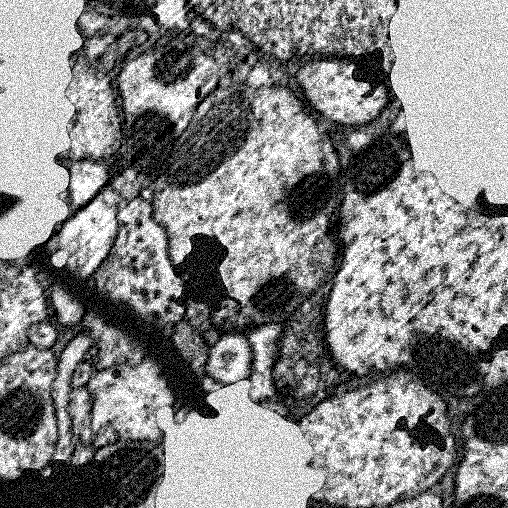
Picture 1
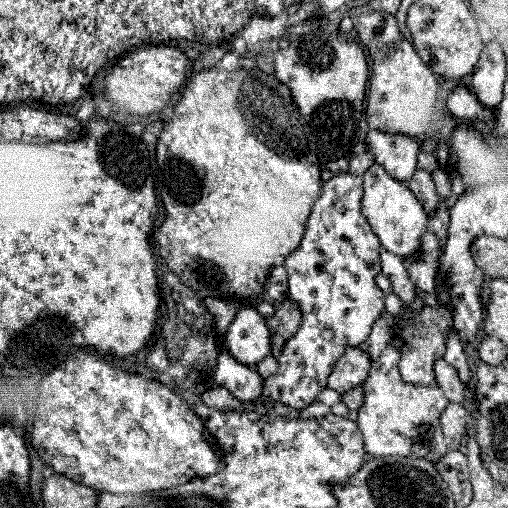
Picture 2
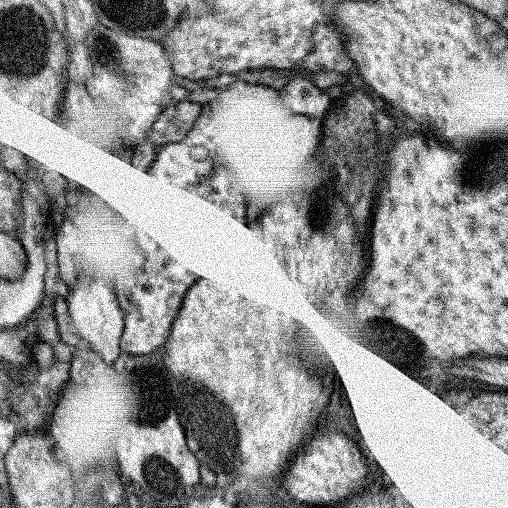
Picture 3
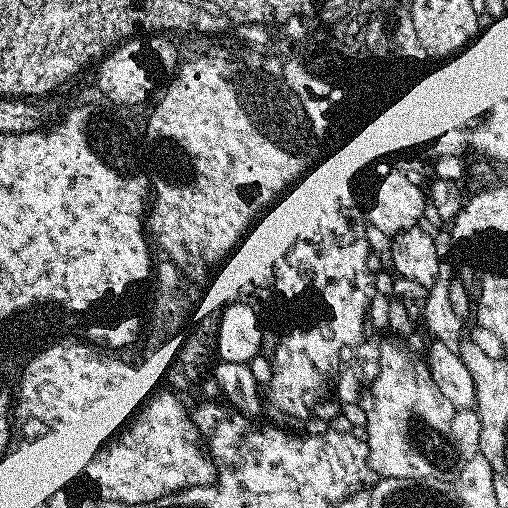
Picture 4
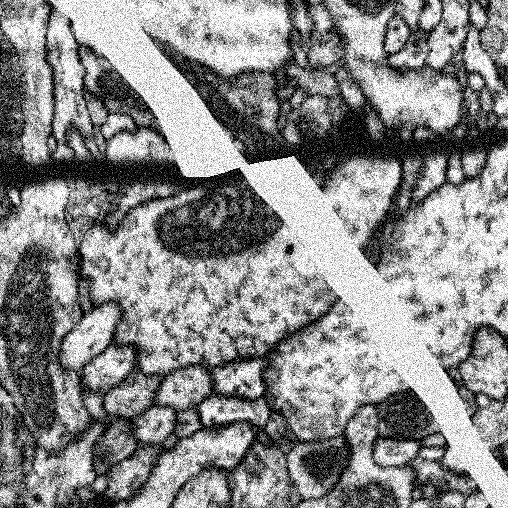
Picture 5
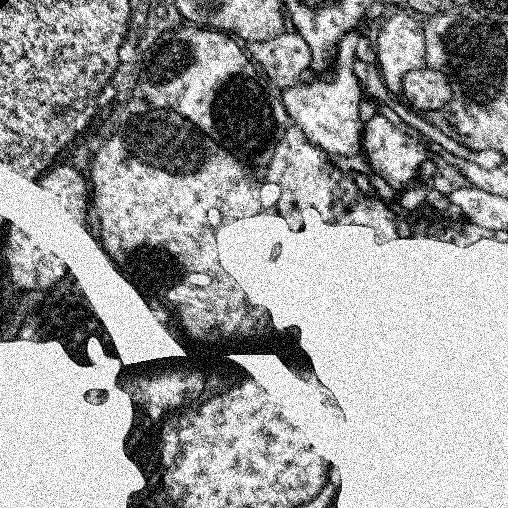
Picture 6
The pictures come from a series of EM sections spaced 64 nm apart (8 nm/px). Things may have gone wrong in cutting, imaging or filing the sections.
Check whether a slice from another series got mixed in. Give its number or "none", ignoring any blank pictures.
5

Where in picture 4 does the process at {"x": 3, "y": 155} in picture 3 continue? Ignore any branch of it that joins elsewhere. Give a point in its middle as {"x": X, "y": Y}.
{"x": 490, "y": 343}

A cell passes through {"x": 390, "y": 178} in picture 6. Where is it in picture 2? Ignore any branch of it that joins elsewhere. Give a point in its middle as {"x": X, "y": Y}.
{"x": 423, "y": 269}

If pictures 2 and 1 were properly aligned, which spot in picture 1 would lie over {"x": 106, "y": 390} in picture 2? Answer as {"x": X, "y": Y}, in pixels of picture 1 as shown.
{"x": 381, "y": 404}

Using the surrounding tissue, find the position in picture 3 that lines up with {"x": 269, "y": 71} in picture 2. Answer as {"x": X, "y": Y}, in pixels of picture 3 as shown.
{"x": 204, "y": 465}

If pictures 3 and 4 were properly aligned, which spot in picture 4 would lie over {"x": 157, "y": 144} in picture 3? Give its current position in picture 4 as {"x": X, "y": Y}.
{"x": 367, "y": 344}

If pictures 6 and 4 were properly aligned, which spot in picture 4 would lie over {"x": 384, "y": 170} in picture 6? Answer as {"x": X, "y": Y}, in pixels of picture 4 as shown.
{"x": 396, "y": 261}

